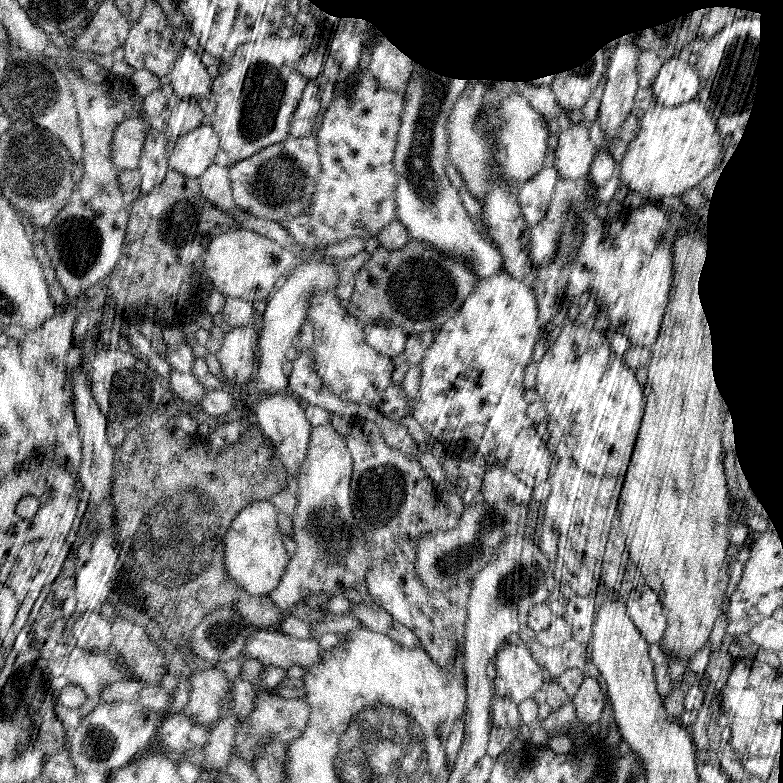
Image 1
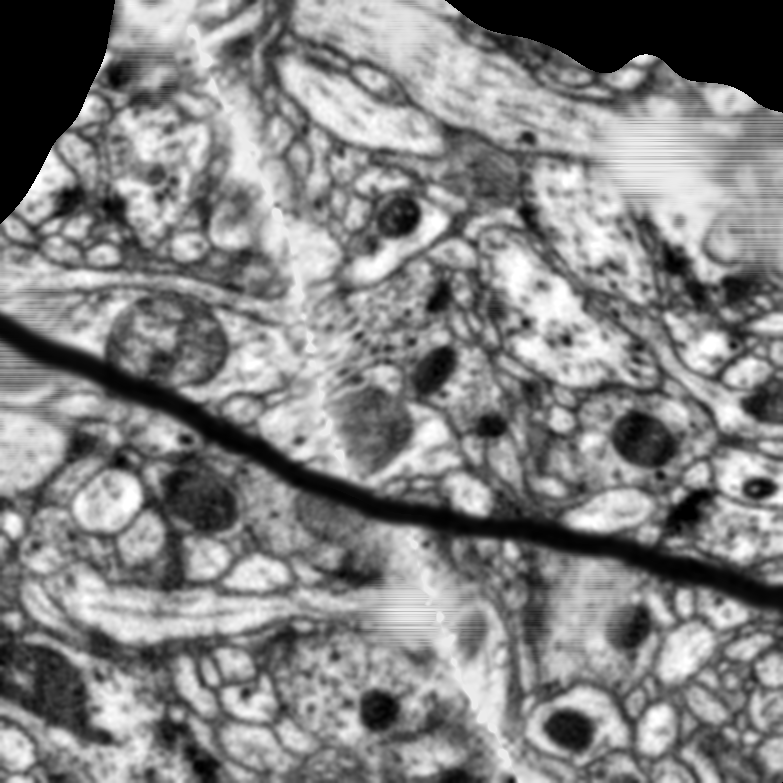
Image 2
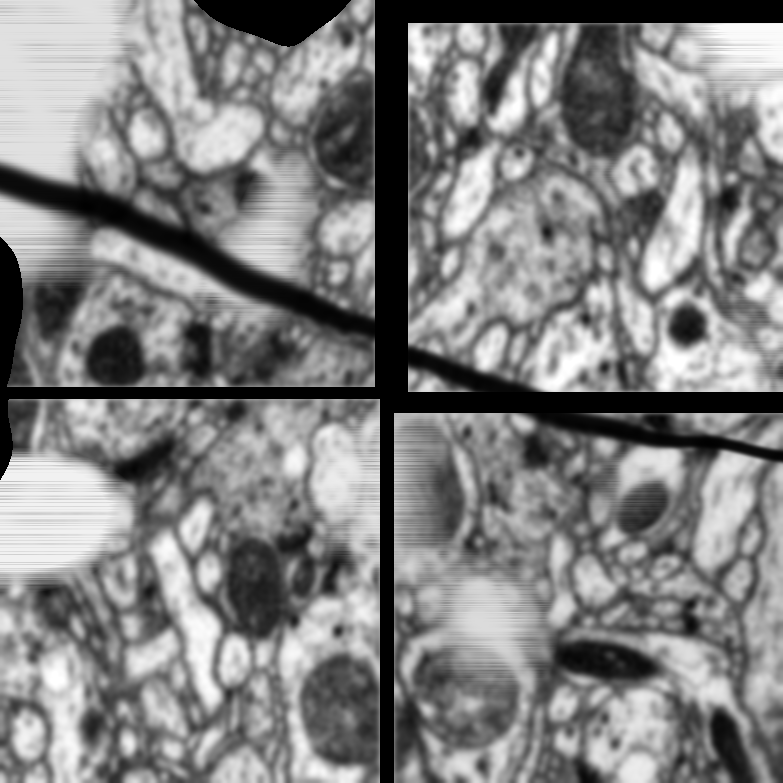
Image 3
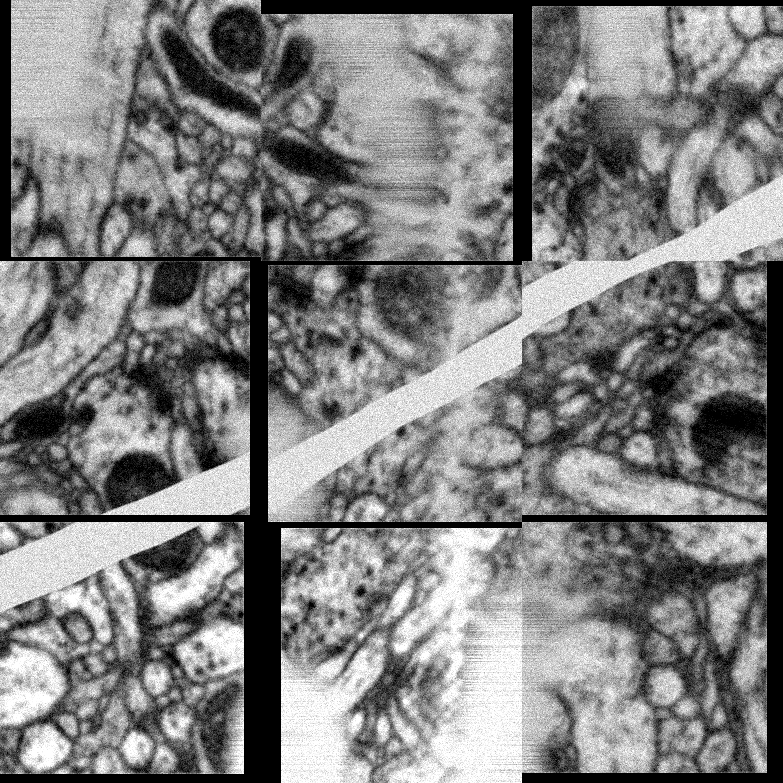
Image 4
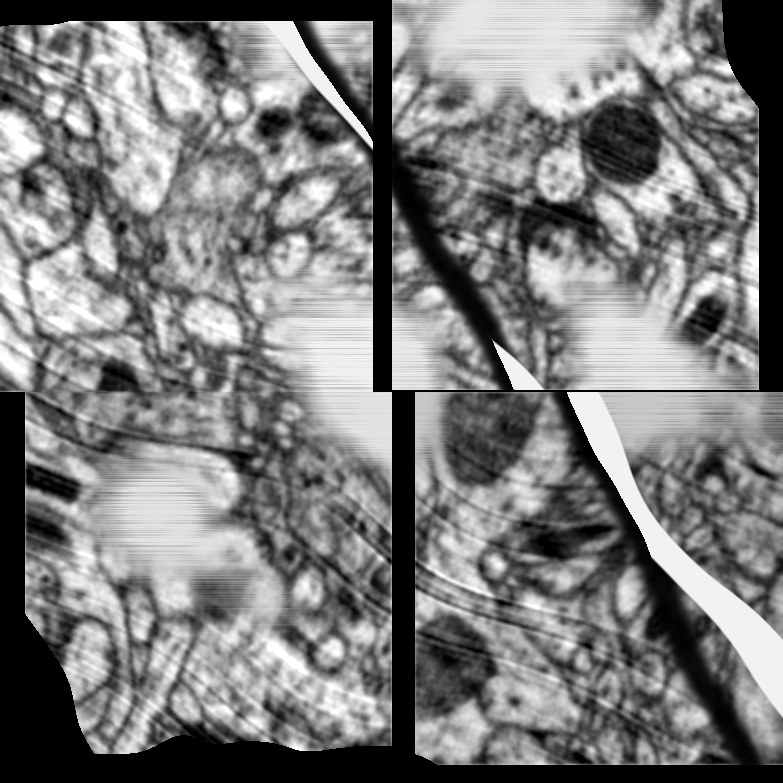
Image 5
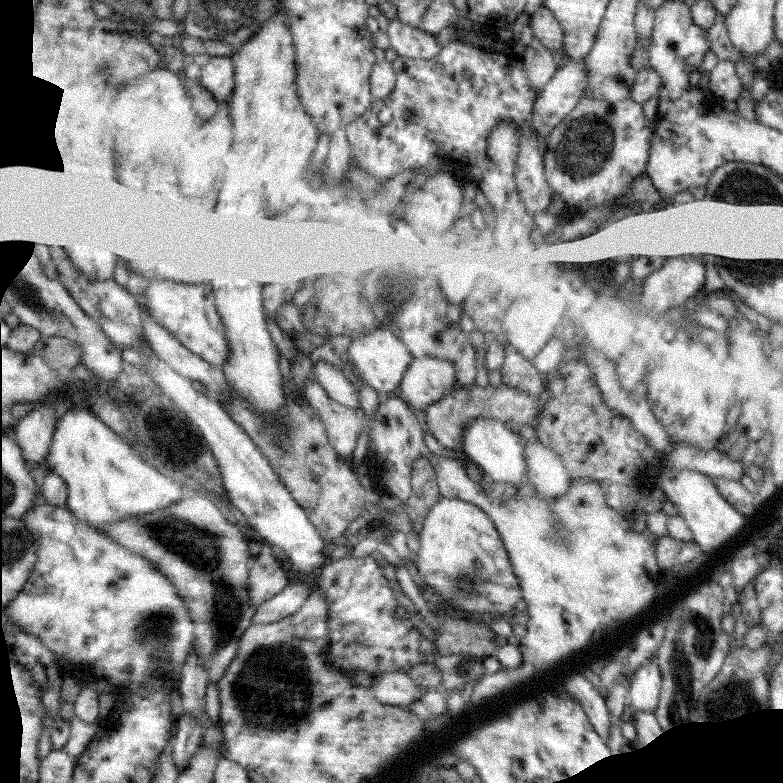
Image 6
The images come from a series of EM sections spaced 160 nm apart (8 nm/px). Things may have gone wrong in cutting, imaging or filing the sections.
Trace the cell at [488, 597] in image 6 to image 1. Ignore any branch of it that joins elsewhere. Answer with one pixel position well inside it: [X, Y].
[257, 553]

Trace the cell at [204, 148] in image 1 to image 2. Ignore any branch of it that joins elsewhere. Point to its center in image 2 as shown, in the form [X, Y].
[684, 650]

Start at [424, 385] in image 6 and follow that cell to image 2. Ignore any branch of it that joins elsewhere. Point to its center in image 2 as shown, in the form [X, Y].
[469, 502]

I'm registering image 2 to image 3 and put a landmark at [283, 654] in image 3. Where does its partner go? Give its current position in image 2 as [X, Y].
[136, 438]

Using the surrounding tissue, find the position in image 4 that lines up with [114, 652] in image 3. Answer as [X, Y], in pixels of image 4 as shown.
[750, 94]

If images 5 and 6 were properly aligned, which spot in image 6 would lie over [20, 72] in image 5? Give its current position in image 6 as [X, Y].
[161, 40]

